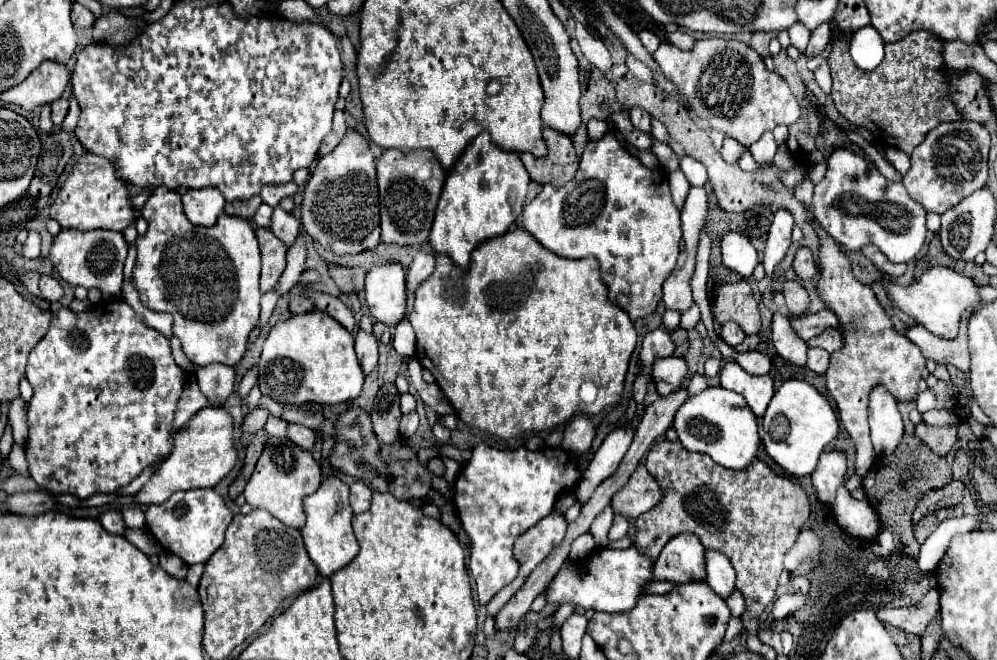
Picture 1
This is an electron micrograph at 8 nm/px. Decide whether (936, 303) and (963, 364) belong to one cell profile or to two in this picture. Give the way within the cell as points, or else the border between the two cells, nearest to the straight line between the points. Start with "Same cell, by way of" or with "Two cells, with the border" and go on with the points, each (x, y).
Two cells, with the border (916, 324), (923, 325), (930, 333), (938, 337), (953, 340), (958, 335), (961, 325), (960, 321), (962, 321), (964, 314), (970, 313), (970, 316)

